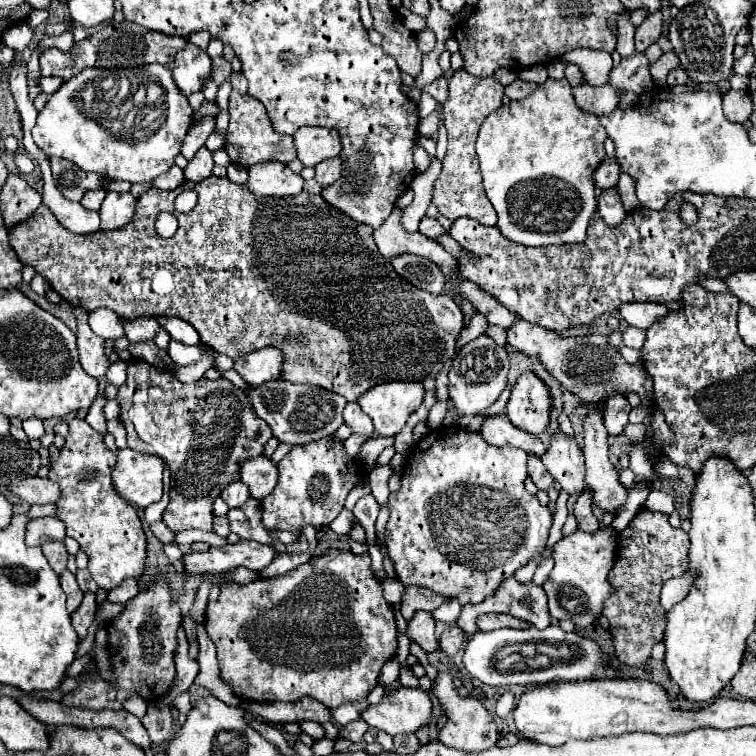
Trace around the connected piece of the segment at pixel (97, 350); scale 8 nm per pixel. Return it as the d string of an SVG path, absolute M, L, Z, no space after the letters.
M75 308L75 314L77 314L77 350L79 356L79 362L83 369L91 375L91 372L95 374L97 372L97 380L105 378L105 372L107 372L110 366L110 361L105 352L103 352L103 338L99 338L97 334L93 334L93 330L89 328L87 324L87 310L81 310L81 308Z

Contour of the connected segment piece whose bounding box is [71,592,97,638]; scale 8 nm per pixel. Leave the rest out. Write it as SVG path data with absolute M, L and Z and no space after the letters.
M85 592L83 602L79 604L79 608L75 610L75 614L71 614L73 620L73 628L79 634L79 638L85 638L87 628L91 626L91 622L95 620L95 610L97 610L97 602L95 602L95 592Z

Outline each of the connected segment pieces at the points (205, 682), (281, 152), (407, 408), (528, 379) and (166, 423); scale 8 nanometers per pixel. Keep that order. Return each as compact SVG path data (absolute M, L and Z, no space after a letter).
M203 624L197 626L197 638L199 638L199 656L197 656L199 674L197 674L197 680L195 680L195 682L197 682L199 686L207 688L217 700L225 702L227 706L239 708L239 706L241 706L241 700L233 694L231 686L227 686L227 684L221 680L219 664L217 664L217 658L215 658L215 644L209 640L209 636L207 636Z
M235 90L229 96L229 132L227 132L227 140L225 140L225 150L231 158L231 162L239 164L243 168L249 168L257 162L271 162L271 160L289 164L291 160L297 158L293 138L275 134L275 130L271 130L271 122L269 122L265 106L251 94L235 92Z
M387 382L373 386L357 402L371 416L377 436L397 436L425 396L421 382Z
M531 372L521 374L515 388L511 390L511 398L507 404L509 420L517 428L537 436L549 424L549 410L551 396L547 386Z
M131 360L127 368L127 382L119 388L117 400L121 404L121 422L127 430L129 448L163 458L173 474L175 486L169 494L169 506L163 512L167 528L175 534L189 528L213 532L213 500L227 484L239 478L241 462L259 456L265 442L271 438L271 428L251 410L247 394L225 378L215 382L201 378L195 384L181 384L169 370L159 370L143 360Z

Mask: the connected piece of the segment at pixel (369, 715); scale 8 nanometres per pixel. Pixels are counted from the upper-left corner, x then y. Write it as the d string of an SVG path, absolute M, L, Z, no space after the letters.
M393 688L387 692L379 704L367 706L361 718L391 736L413 734L419 726L427 724L431 716L429 692L421 688Z

